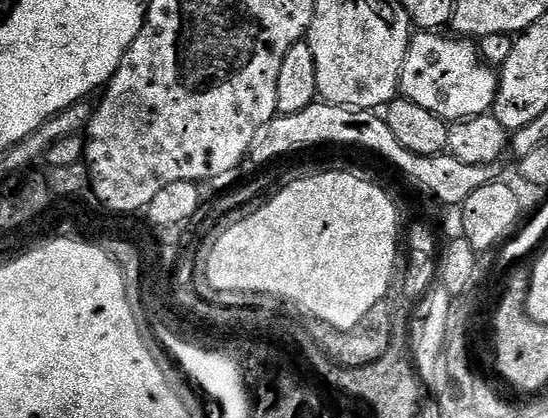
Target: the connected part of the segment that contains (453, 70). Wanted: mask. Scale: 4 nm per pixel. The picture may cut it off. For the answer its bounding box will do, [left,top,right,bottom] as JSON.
[400,30,498,122]

